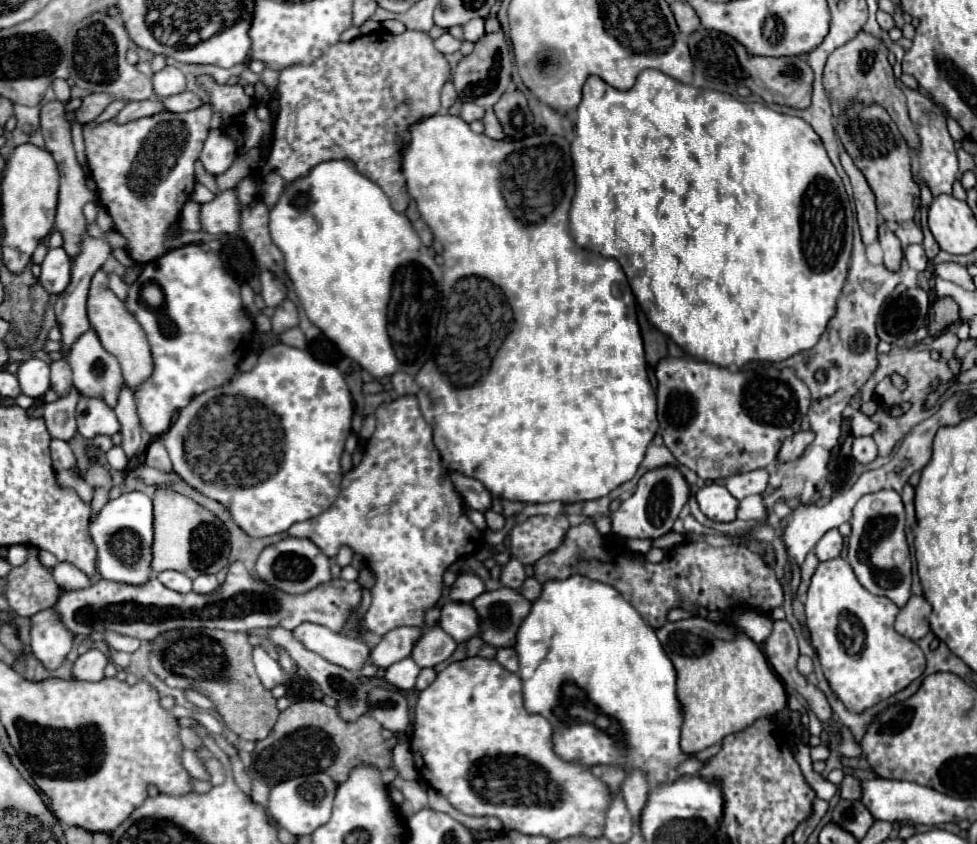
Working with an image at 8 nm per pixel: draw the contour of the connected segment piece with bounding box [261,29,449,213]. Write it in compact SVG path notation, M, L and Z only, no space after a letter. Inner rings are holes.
M387 29L361 35L349 43L331 45L313 63L295 63L279 73L279 115L273 129L273 147L261 171L277 171L287 183L305 177L315 165L331 159L351 161L361 175L377 183L397 213L405 213L409 193L401 171L403 149L411 141L411 127L441 111L439 93L449 79L449 63L445 55L433 47L433 39L423 31L405 31L403 35L387 33Z

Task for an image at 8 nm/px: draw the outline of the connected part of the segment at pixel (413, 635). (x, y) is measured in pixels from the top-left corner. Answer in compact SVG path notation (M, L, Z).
M397 627L393 631L389 631L377 647L371 649L371 661L381 667L387 669L389 665L405 659L411 655L415 643L421 639L425 627Z

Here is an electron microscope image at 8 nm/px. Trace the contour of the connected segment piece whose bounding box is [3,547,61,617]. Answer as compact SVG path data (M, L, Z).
M29 547L27 561L13 567L7 575L5 599L11 613L19 617L31 617L43 609L55 605L61 589L55 583L51 571L41 565L35 547Z

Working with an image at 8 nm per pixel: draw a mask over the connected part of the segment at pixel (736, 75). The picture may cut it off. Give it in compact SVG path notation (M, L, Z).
M699 27L687 37L695 69L707 77L721 79L731 85L745 85L765 103L779 103L793 109L807 109L811 105L813 71L803 57L753 57L733 37Z

